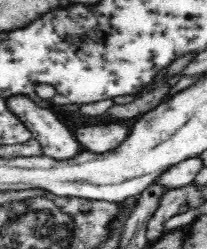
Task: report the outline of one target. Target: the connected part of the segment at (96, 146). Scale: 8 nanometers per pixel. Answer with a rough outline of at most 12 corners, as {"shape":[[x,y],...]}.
{"shape":[[61,119],[82,149],[102,154],[118,147],[129,131],[123,122],[80,125]]}

